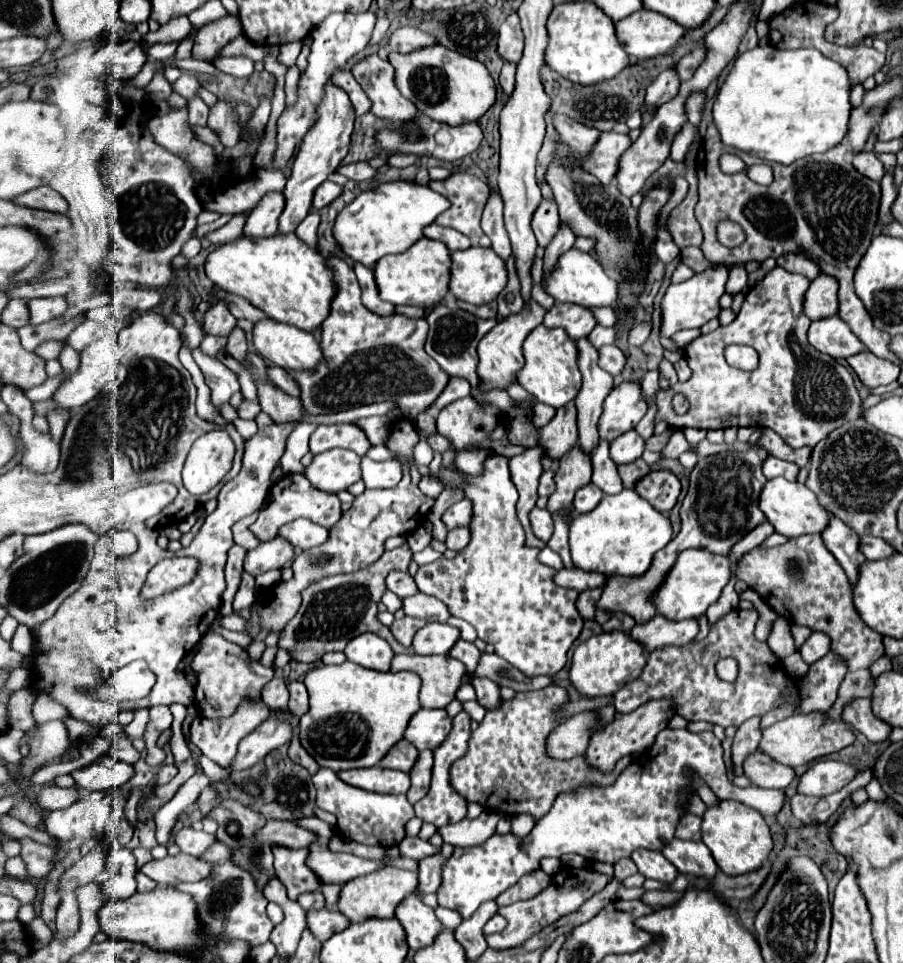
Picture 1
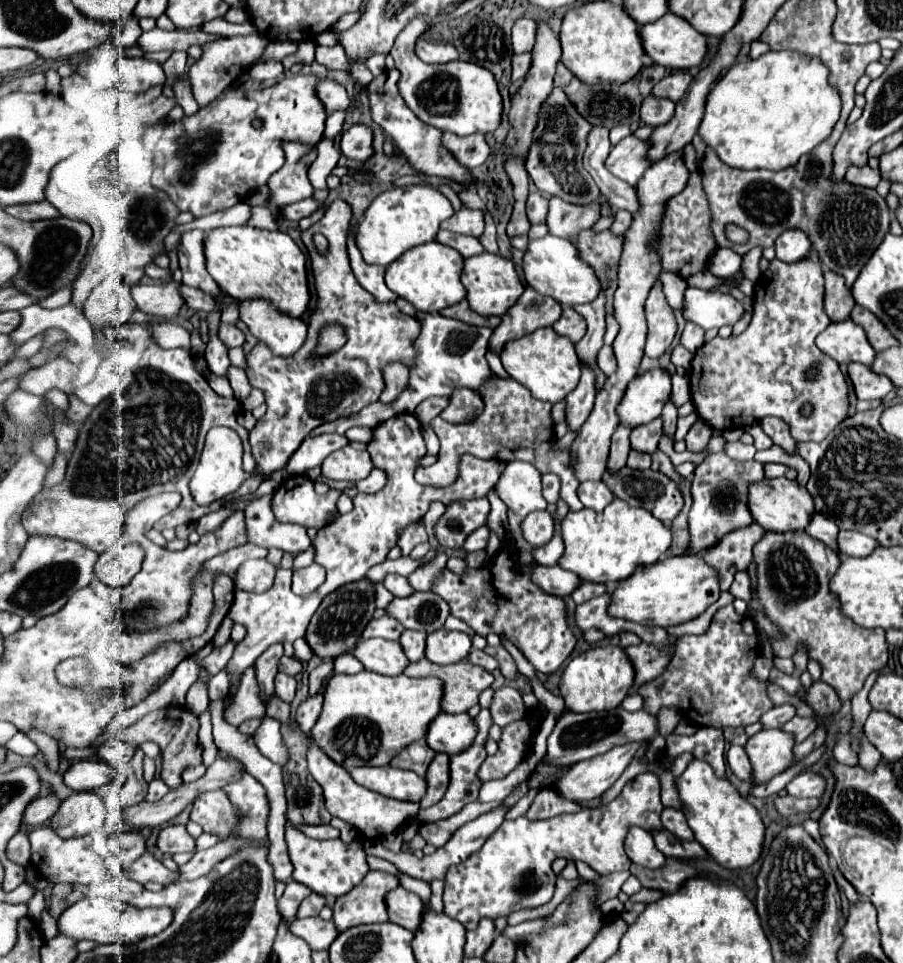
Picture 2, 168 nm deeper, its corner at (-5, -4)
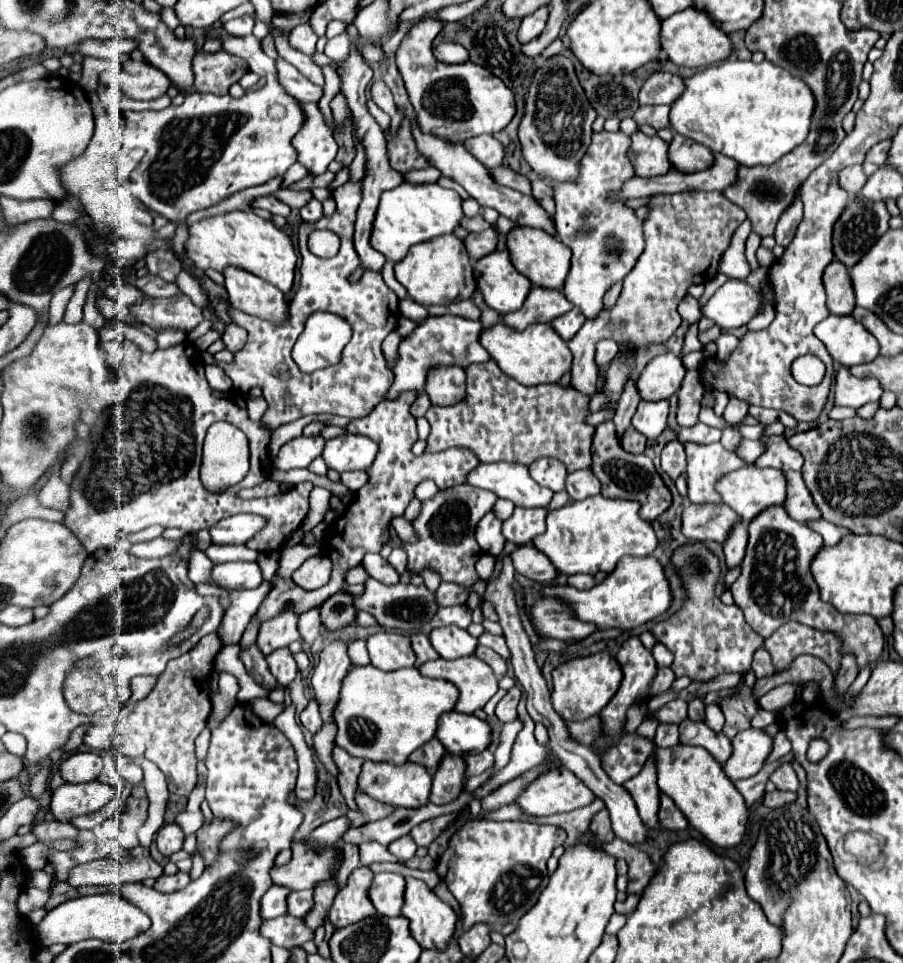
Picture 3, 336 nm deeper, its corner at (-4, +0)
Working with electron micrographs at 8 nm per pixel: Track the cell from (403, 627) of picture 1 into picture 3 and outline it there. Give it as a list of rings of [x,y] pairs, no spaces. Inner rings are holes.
[[[416,633],[416,635],[412,635],[410,639],[412,639],[412,647],[414,647],[416,655],[418,655],[416,665],[422,665],[422,663],[426,663],[426,661],[432,661],[432,659],[438,659],[438,657],[440,657],[440,655],[434,651],[430,639],[428,639],[424,633]]]

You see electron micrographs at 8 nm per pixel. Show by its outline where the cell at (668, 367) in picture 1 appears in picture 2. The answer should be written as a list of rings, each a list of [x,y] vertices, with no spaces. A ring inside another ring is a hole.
[[[669,399],[667,403],[665,403],[665,407],[663,407],[663,413],[661,413],[661,419],[663,419],[663,431],[669,435],[669,437],[673,437],[673,433],[675,433],[675,423],[677,423],[677,407],[675,407],[675,403]]]

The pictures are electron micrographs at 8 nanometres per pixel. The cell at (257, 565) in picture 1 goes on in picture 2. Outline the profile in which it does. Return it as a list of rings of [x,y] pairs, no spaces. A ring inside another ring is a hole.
[[[267,559],[245,561],[237,569],[235,587],[237,589],[243,589],[243,591],[253,591],[253,593],[267,591],[273,585],[275,571],[277,571],[277,567],[273,563],[269,563]]]

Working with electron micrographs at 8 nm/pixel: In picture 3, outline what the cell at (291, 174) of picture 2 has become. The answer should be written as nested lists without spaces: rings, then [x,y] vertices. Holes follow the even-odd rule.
[[[300,103],[300,107],[304,111],[304,125],[294,135],[292,145],[300,155],[298,163],[306,165],[310,173],[320,175],[336,157],[338,145],[334,141],[334,131],[326,123],[318,103]]]

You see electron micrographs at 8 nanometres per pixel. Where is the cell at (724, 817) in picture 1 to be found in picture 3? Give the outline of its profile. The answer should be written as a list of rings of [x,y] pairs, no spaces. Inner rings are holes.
[[[682,743],[670,749],[656,747],[654,761],[660,791],[666,793],[676,803],[676,807],[680,807],[694,829],[698,829],[708,841],[724,849],[734,847],[742,841],[748,821],[746,803],[736,791],[734,783],[728,781],[728,777],[724,775],[722,765],[712,759],[712,755],[704,747]]]

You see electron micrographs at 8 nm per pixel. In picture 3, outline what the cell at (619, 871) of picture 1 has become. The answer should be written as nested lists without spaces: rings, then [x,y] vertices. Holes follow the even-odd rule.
[[[618,837],[612,839],[610,843],[604,843],[602,849],[610,851],[614,857],[626,859],[626,863],[630,867],[628,869],[628,893],[640,895],[644,891],[644,887],[648,885],[648,881],[652,879],[652,875],[656,873],[656,867],[648,859],[648,855],[638,851],[636,847],[620,841]]]

